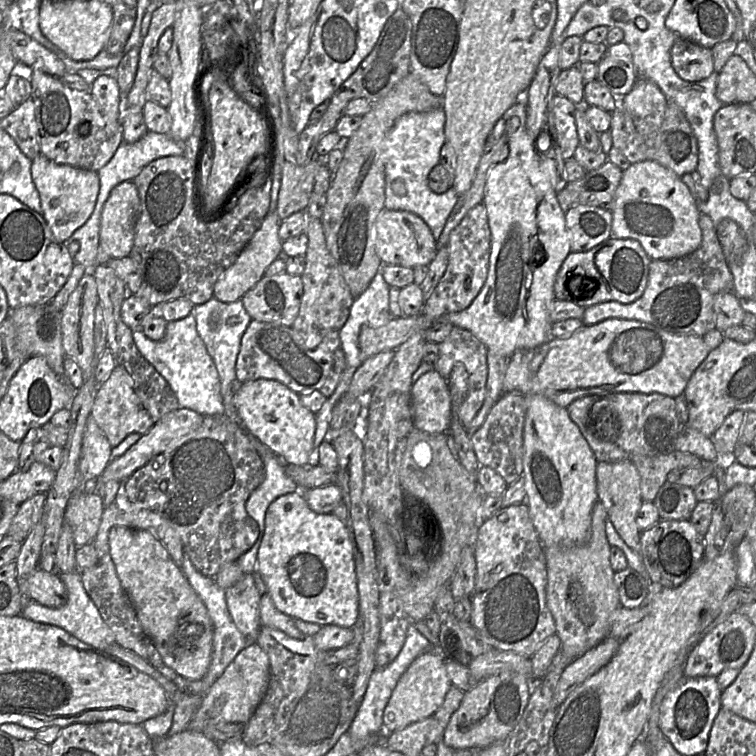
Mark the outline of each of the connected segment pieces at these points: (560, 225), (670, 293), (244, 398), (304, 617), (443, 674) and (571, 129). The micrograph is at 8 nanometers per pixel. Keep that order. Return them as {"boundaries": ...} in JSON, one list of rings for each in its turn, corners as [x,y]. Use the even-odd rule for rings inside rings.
{"boundaries":[[[[525,124],[508,140],[506,159],[491,167],[487,174],[483,204],[487,211],[491,232],[491,251],[487,278],[480,292],[464,310],[448,313],[436,321],[447,321],[470,331],[488,351],[509,358],[518,349],[533,349],[551,338],[553,323],[550,320],[551,305],[556,300],[554,283],[565,258],[572,251],[565,212],[557,199],[558,171],[553,159],[541,156],[535,148],[535,139],[529,135]],[[539,247],[545,252],[544,259],[534,266],[534,252]]],[[[701,213],[699,226],[702,241],[693,252],[678,258],[653,259],[649,263],[648,282],[643,294],[630,304],[616,301],[585,308],[583,325],[593,325],[609,318],[636,320],[654,325],[674,334],[703,337],[715,328],[714,296],[733,292],[732,275],[727,266],[715,226],[711,218]]],[[[268,379],[242,383],[233,395],[239,421],[243,428],[264,444],[284,464],[315,465],[315,414],[306,409],[294,393],[284,384]]],[[[300,491],[275,499],[266,510],[264,523],[255,573],[263,579],[275,607],[294,619],[320,626],[352,628],[358,617],[359,597],[353,547],[345,523],[331,513],[318,514],[311,510]]],[[[437,648],[419,655],[403,673],[395,686],[383,713],[386,733],[399,731],[434,714],[452,686],[444,659]]],[[[555,94],[548,105],[548,126],[555,132],[564,161],[573,157],[579,144],[575,122],[578,105],[566,97]]]]}

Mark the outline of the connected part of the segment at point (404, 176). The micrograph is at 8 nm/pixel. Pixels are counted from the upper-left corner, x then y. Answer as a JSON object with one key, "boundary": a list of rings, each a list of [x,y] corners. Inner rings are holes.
{"boundary":[[[442,107],[427,112],[410,112],[395,122],[383,141],[385,163],[385,203],[388,210],[402,210],[419,216],[430,228],[437,240],[458,201],[459,195],[453,187],[446,192],[434,193],[428,185],[428,175],[439,163],[440,150],[445,143],[445,113]],[[401,179],[406,194],[397,196],[391,187],[394,180]]]}

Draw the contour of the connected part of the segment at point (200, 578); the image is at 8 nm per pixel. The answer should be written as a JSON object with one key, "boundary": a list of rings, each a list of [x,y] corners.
{"boundary":[[[184,552],[182,566],[179,568],[192,589],[202,600],[213,626],[212,656],[208,672],[203,679],[197,682],[189,681],[185,684],[185,693],[205,695],[238,653],[255,643],[256,640],[248,639],[236,628],[228,612],[225,590],[215,582],[213,577],[205,576],[196,570]]]}

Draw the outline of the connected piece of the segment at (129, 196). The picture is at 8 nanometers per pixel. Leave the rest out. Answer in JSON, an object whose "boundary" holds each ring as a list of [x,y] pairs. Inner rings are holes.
{"boundary":[[[123,181],[111,190],[102,209],[99,231],[99,247],[110,258],[129,256],[139,206],[138,191],[132,181]]]}

